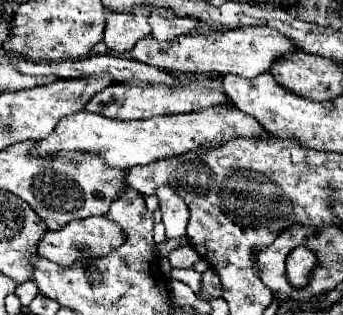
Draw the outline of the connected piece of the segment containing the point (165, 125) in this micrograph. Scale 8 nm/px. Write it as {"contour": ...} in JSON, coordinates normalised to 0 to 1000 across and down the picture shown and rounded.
{"contour":[[[624,337],[606,349],[583,349],[583,356],[560,356],[560,362],[513,362],[496,375],[437,375],[420,387],[350,387],[350,381],[321,381],[303,375],[292,362],[268,362],[257,349],[233,349],[222,362],[187,368],[169,400],[157,406],[157,419],[134,438],[105,451],[99,476],[105,489],[163,489],[163,483],[257,483],[268,495],[292,495],[315,527],[327,533],[385,533],[385,527],[420,527],[437,521],[449,508],[484,502],[484,495],[513,495],[513,489],[536,489],[548,476],[571,476],[583,463],[606,463],[606,457],[641,457],[659,451],[671,438],[688,432],[711,432],[711,438],[746,438],[764,432],[770,406],[735,375],[717,368],[711,356],[700,356],[688,337]]]}

